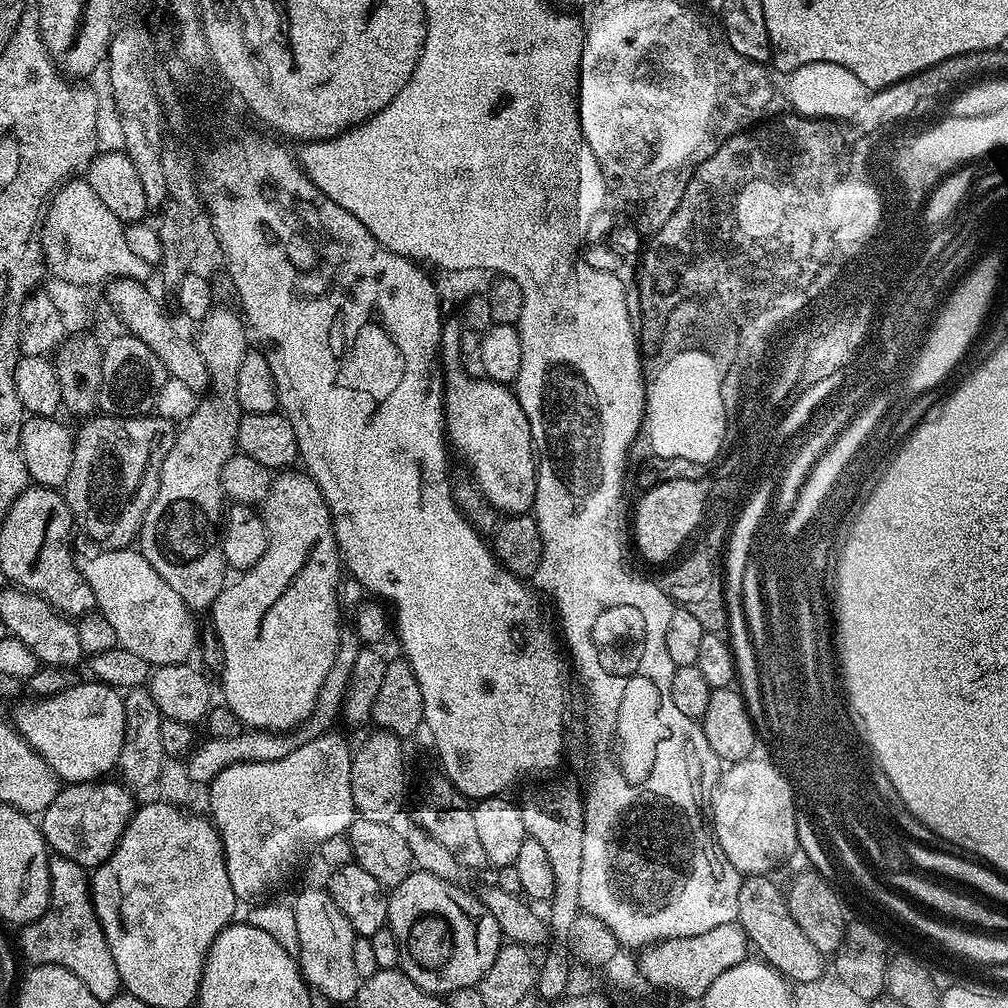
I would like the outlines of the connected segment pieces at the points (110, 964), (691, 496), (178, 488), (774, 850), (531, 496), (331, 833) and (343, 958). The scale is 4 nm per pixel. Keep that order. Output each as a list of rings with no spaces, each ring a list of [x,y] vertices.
[[[55,854],[48,857],[48,873],[52,887],[48,909],[37,920],[19,929],[19,951],[22,956],[22,951],[24,951],[29,965],[57,964],[62,966],[70,970],[74,978],[82,981],[82,986],[86,986],[86,990],[90,990],[94,998],[102,1002],[113,1000],[122,991],[122,985],[118,966],[114,966],[114,954],[110,954],[106,934],[98,922],[92,905],[89,873],[78,862]]]
[[[663,479],[657,483],[637,502],[636,521],[633,522],[632,528],[636,531],[637,550],[650,563],[667,565],[673,559],[671,556],[684,543],[687,545],[693,539],[692,531],[705,523],[708,506],[704,502],[704,488],[700,484]]]
[[[213,306],[206,314],[206,318],[199,321],[197,328],[200,329],[194,332],[198,354],[209,371],[210,394],[205,395],[197,403],[186,423],[177,431],[176,441],[172,443],[162,462],[158,494],[146,510],[138,537],[138,550],[144,555],[146,562],[150,562],[150,566],[154,566],[158,574],[162,574],[163,580],[178,593],[178,598],[182,598],[182,602],[189,610],[211,609],[216,595],[226,587],[226,579],[224,580],[226,565],[222,543],[222,517],[226,511],[226,497],[222,490],[220,475],[222,466],[234,454],[237,421],[242,415],[240,405],[235,400],[238,366],[242,366],[242,358],[246,358],[246,354],[250,351],[249,329],[245,321],[237,313],[236,317],[232,311],[231,307]]]
[[[751,756],[731,763],[712,790],[710,824],[727,860],[743,875],[763,875],[784,861],[799,841],[796,792],[787,775],[770,762]]]
[[[447,319],[440,336],[440,358],[443,369],[447,372],[444,386],[444,423],[446,440],[451,451],[456,452],[472,467],[472,476],[484,496],[504,514],[524,514],[531,509],[536,500],[536,450],[530,434],[530,422],[526,418],[526,410],[518,402],[515,391],[505,385],[496,384],[487,378],[475,380],[464,372],[457,372],[462,366],[462,334],[463,325],[456,319]]]
[[[322,732],[307,740],[305,743],[295,748],[284,758],[278,758],[277,761],[244,761],[241,764],[226,766],[210,783],[208,792],[208,804],[212,807],[210,819],[216,826],[220,834],[220,841],[224,844],[224,861],[226,870],[230,874],[230,886],[234,886],[234,894],[241,901],[255,901],[257,898],[264,898],[267,892],[272,892],[275,888],[280,888],[292,876],[292,871],[299,866],[312,852],[319,849],[322,842],[327,838],[345,835],[348,828],[356,819],[356,808],[353,806],[353,791],[350,790],[350,766],[352,765],[352,748],[347,742],[335,732]]]
[[[321,887],[302,891],[296,902],[293,901],[292,907],[299,940],[296,957],[309,987],[325,995],[334,1004],[353,1001],[359,988],[354,965],[354,942],[358,937],[350,922]]]

